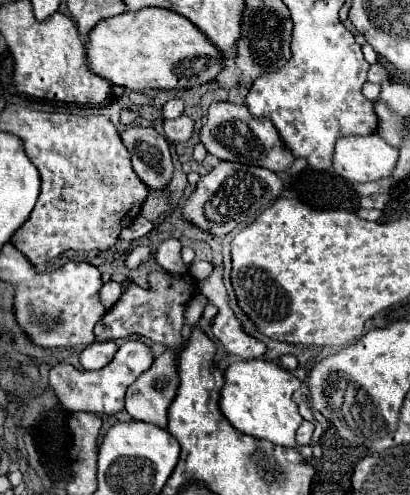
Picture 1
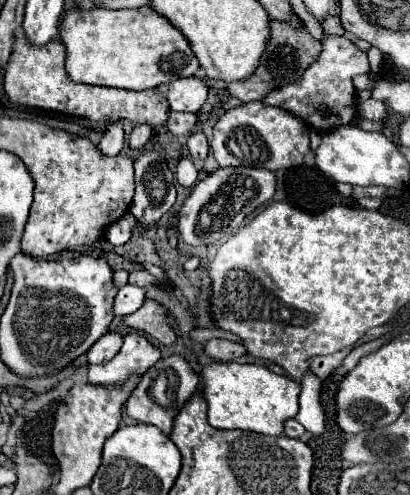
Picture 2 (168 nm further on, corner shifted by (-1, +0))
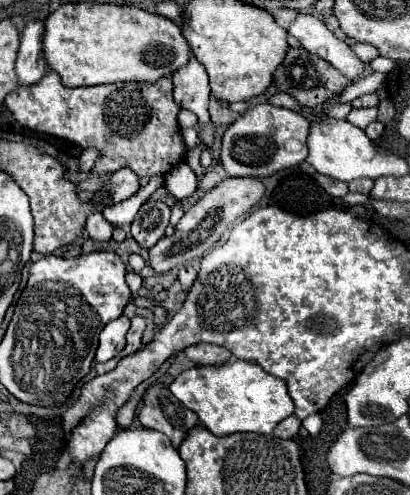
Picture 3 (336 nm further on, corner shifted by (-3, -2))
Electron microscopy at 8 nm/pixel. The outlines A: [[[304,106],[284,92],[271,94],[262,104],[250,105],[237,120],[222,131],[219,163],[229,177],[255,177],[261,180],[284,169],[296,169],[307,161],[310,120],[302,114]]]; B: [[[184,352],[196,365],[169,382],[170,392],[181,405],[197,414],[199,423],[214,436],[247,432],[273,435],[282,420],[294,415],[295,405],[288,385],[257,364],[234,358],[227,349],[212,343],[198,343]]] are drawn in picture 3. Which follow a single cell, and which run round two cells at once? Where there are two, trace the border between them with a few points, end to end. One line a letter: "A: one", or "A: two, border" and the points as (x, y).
A: two, border (266, 101), (284, 106), (301, 113)
B: two, border (234, 358), (217, 365), (196, 365)

